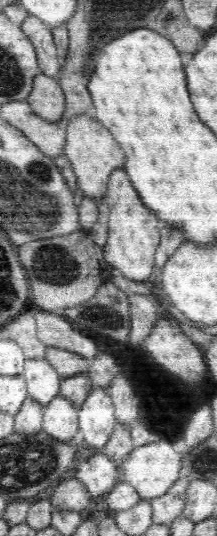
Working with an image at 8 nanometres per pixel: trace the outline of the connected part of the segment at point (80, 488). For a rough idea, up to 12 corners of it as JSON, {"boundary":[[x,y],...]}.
{"boundary":[[77,477],[61,480],[52,507],[81,511],[91,493]]}

